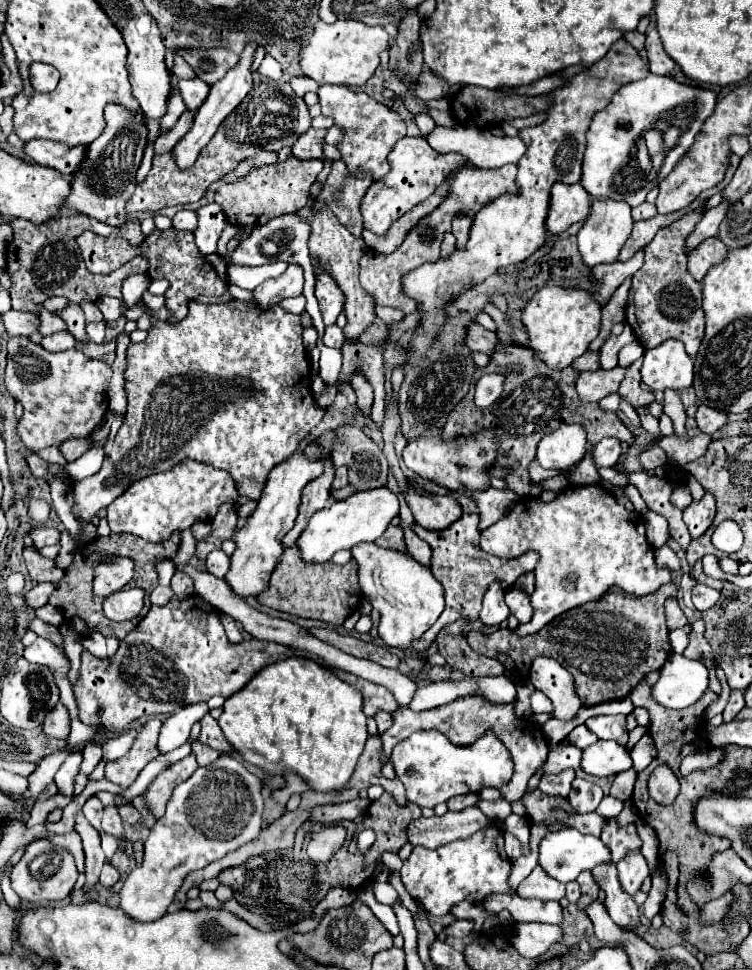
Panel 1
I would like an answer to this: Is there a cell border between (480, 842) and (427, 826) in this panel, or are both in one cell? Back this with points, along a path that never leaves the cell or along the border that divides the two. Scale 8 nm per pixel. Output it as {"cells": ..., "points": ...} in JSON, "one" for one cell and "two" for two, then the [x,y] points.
{"cells":"two","points":[[414,847],[436,849],[441,847],[441,845],[446,845],[456,840],[468,839],[473,833],[478,833],[491,827],[502,828]]}

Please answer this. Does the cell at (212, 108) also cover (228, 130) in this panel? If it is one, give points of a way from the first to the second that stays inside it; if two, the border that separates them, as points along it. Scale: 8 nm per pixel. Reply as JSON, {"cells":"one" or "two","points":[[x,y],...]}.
{"cells":"two","points":[[189,168],[196,161],[201,149],[215,135],[219,125],[236,109],[236,106],[243,101],[247,93],[254,86]]}

